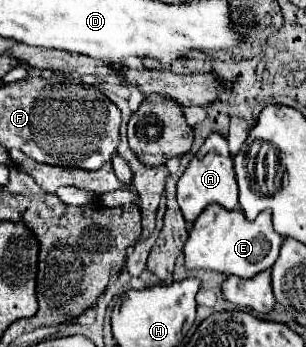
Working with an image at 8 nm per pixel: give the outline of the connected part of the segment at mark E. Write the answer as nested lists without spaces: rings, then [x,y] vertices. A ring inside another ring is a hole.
[[[211,203],[203,209],[203,213],[193,221],[189,229],[189,237],[185,241],[185,267],[187,269],[209,269],[219,271],[223,275],[237,275],[249,279],[259,271],[271,269],[283,237],[273,229],[271,211],[261,211],[257,221],[249,221],[241,209],[223,209],[217,203]]]

